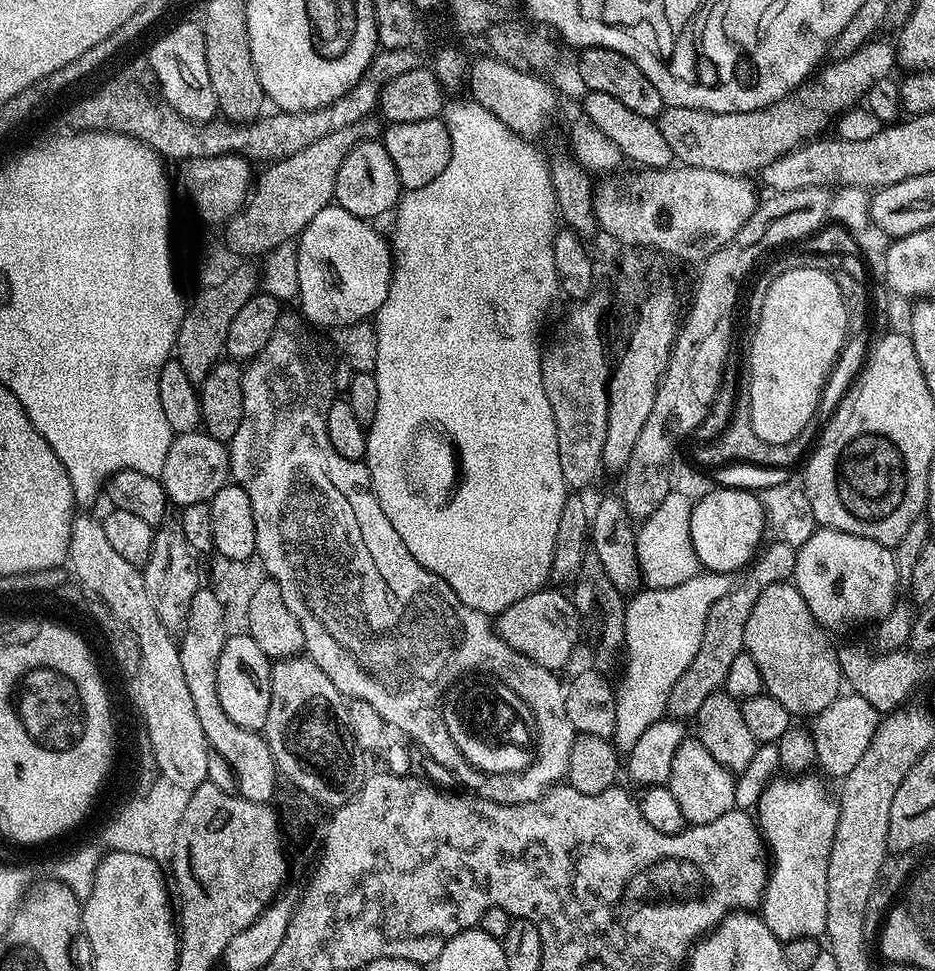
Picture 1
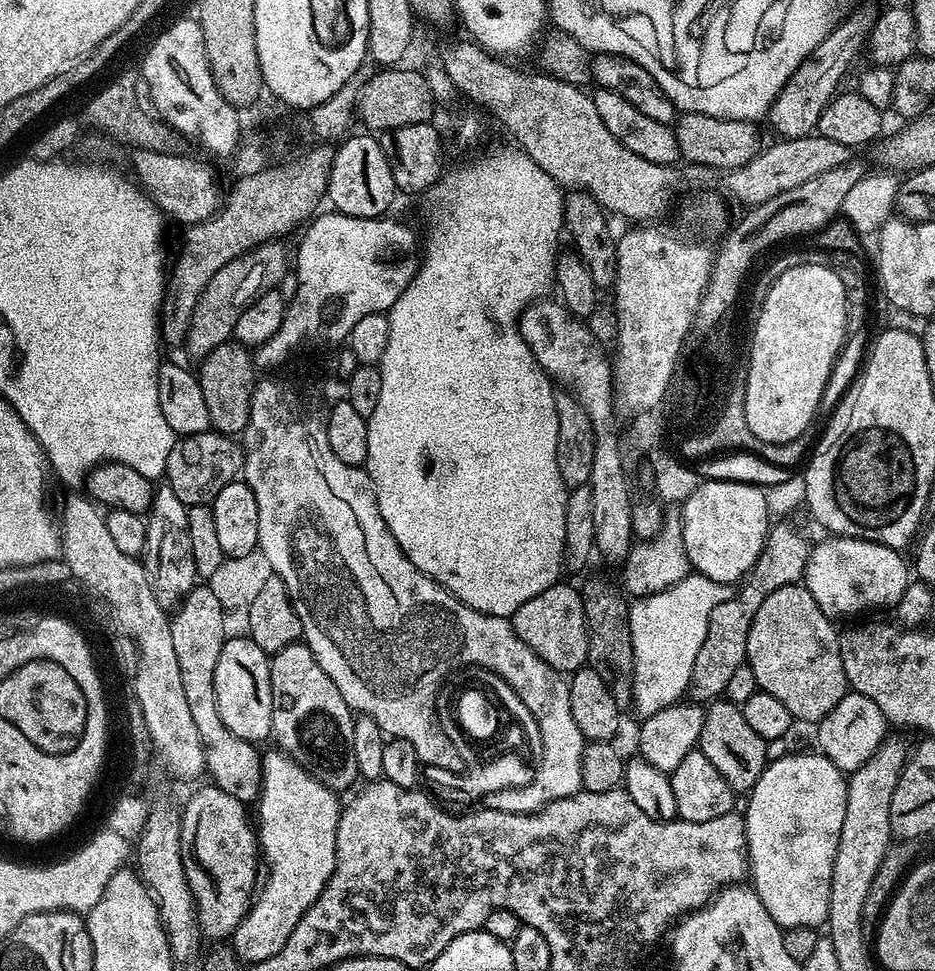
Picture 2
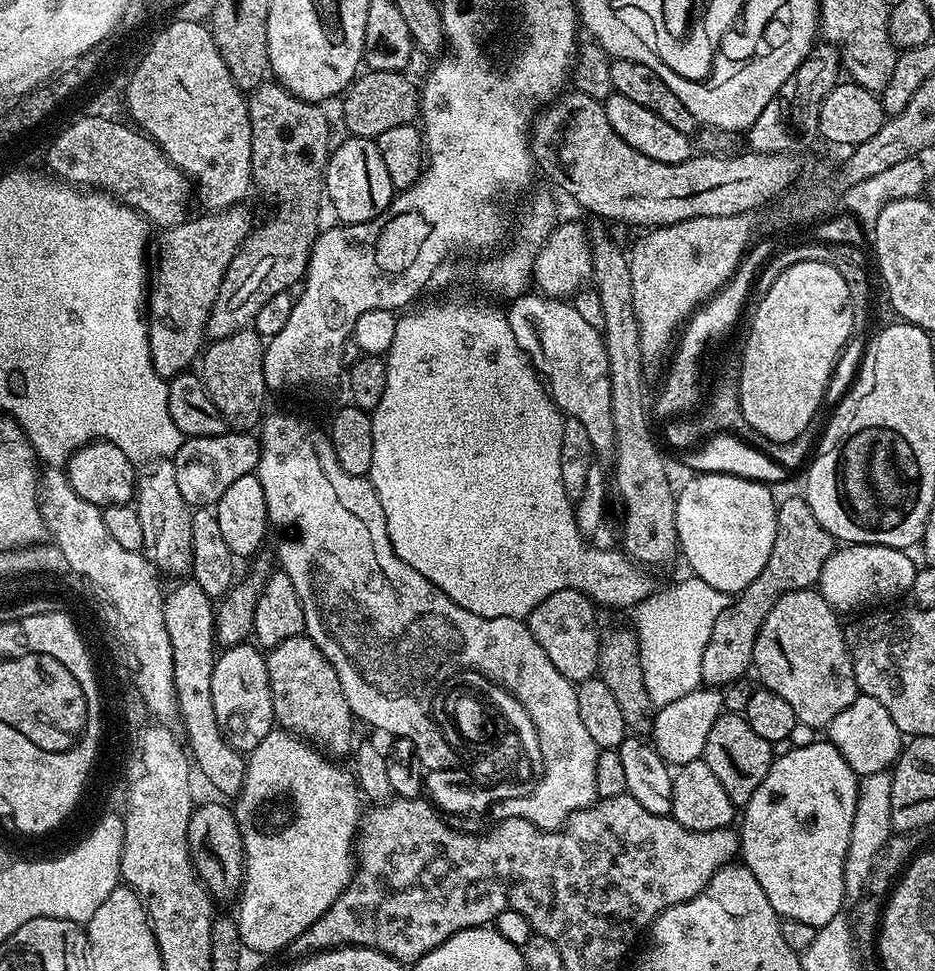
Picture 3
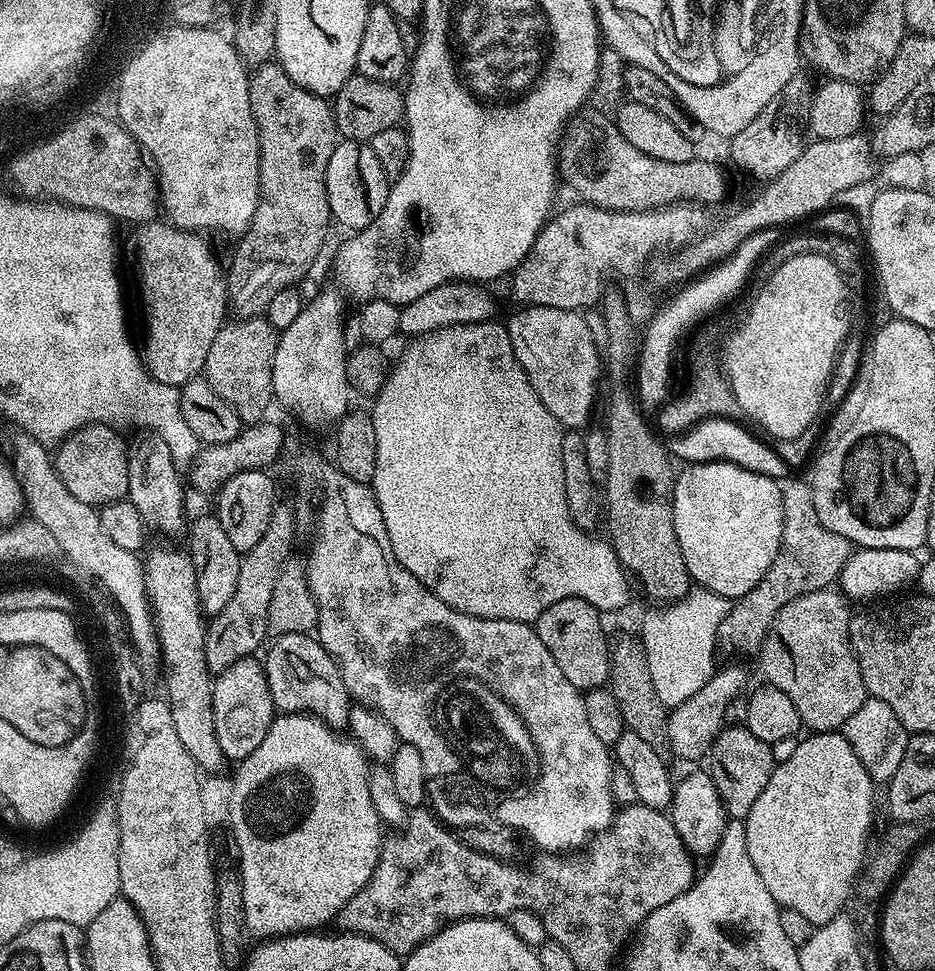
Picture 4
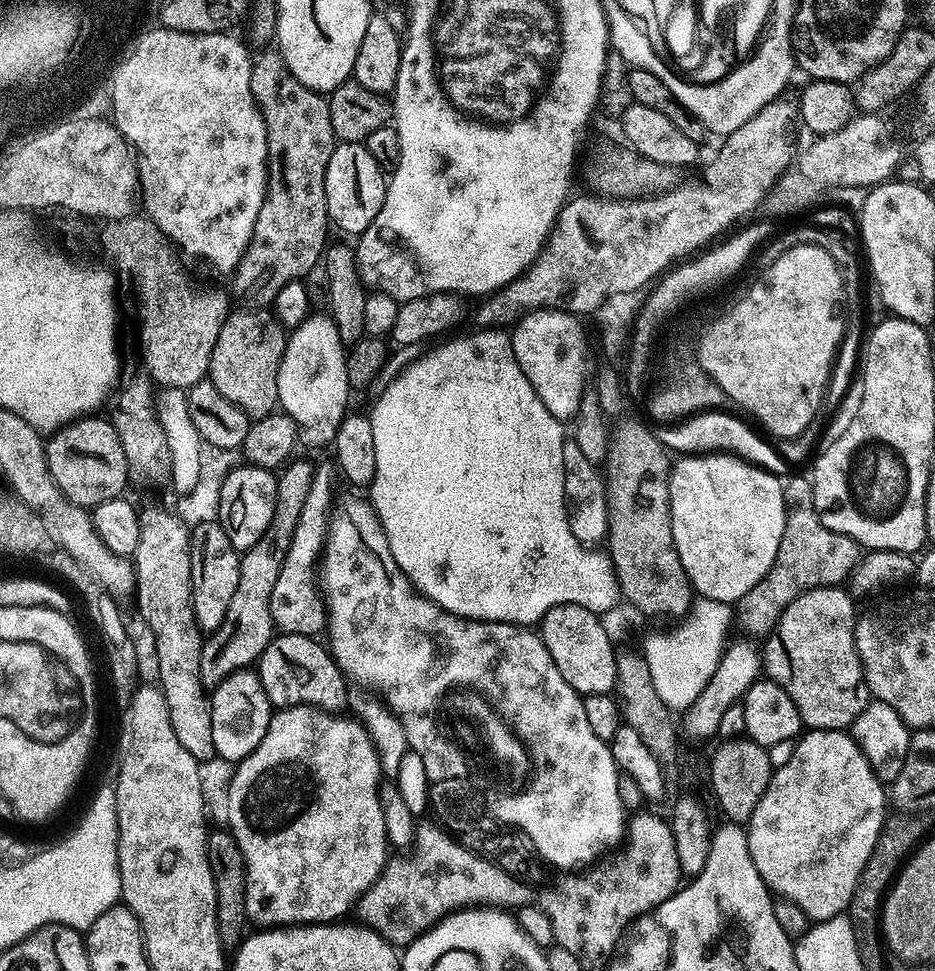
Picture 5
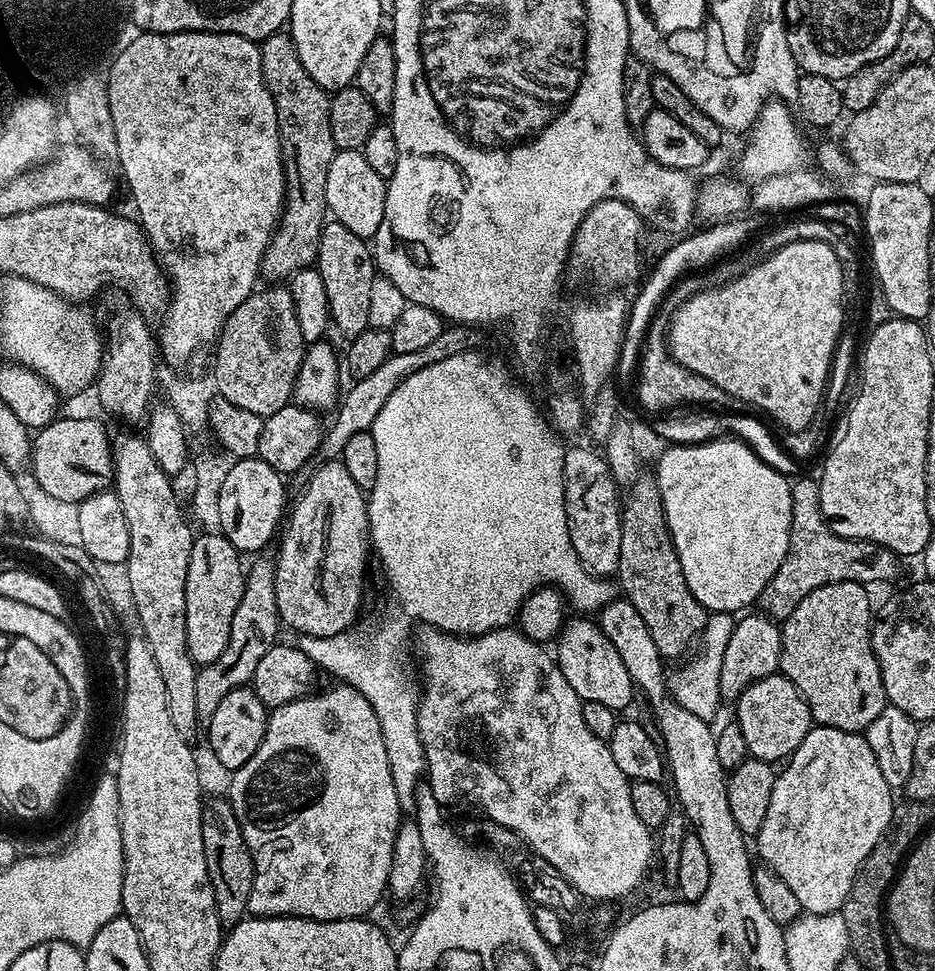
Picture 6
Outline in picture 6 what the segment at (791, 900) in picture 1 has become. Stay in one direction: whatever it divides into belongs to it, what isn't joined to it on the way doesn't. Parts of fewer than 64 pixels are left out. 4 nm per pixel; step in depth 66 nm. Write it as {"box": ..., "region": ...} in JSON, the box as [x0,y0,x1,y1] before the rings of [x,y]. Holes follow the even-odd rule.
{"box":[754,726,894,916],"region":[[[814,726],[808,731],[806,738],[802,738],[802,746],[798,746],[798,750],[794,750],[794,754],[788,757],[781,768],[784,769],[779,769],[774,782],[774,790],[770,790],[770,807],[766,810],[766,818],[762,818],[762,828],[754,837],[755,851],[757,848],[761,858],[764,859],[761,861],[767,868],[774,870],[774,874],[778,874],[778,878],[782,878],[782,882],[786,882],[786,886],[790,886],[790,890],[798,897],[801,909],[805,913],[817,916],[818,914],[840,912],[850,894],[850,886],[854,882],[858,870],[863,866],[864,860],[874,849],[878,840],[883,837],[884,832],[889,829],[894,807],[894,799],[892,800],[894,790],[888,785],[886,778],[882,778],[882,770],[878,770],[878,762],[874,759],[874,750],[870,750],[867,735],[859,732]]]}

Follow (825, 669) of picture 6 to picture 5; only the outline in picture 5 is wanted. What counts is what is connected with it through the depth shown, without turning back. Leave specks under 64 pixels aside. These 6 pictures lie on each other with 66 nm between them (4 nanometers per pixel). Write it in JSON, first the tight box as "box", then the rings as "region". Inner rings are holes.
{"box":[762,587,870,730],"region":[[[843,587],[815,588],[790,602],[786,610],[782,610],[782,618],[778,618],[776,629],[771,632],[762,646],[764,657],[763,671],[767,679],[772,680],[786,694],[790,694],[790,702],[798,706],[800,723],[805,729],[841,730],[851,729],[853,722],[860,717],[870,703],[868,682],[864,677],[864,667],[856,649],[856,621],[858,611],[852,596],[843,592]]]}

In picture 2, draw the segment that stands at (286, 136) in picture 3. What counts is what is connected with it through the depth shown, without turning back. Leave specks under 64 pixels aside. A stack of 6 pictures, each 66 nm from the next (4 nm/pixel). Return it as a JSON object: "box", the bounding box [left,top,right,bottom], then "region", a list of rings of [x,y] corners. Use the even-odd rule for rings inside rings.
{"box":[183,242,290,362],"region":[[[284,242],[260,244],[254,250],[226,262],[206,286],[194,308],[194,318],[190,320],[190,330],[183,342],[183,347],[196,362],[208,356],[218,346],[233,339],[232,331],[238,326],[238,318],[258,297],[279,289],[286,277],[290,275],[290,248]]]}

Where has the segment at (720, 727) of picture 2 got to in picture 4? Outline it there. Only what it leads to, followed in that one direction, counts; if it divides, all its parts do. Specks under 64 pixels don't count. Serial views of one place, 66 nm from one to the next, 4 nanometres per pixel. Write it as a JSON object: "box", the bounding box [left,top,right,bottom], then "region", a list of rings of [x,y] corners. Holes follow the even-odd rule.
{"box":[706,726,777,821],"region":[[[725,726],[720,731],[706,757],[706,770],[724,799],[724,811],[733,821],[743,821],[750,814],[754,802],[758,802],[758,794],[766,790],[766,782],[770,782],[770,774],[777,763],[773,745],[762,742],[762,738],[754,738],[747,726]]]}

